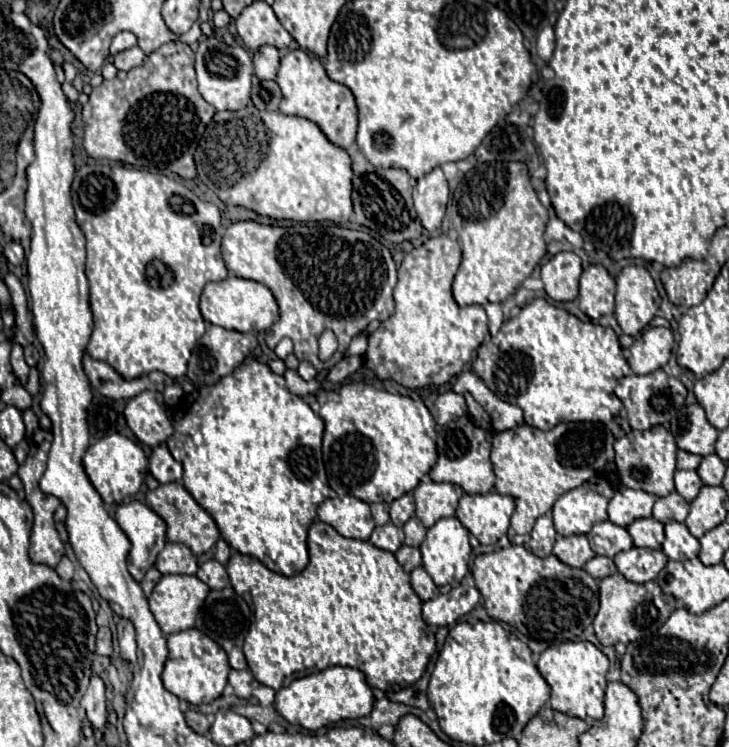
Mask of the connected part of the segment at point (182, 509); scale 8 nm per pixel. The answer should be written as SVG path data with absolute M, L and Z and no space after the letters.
M166 483L166 485L158 485L154 491L146 493L146 505L164 519L166 523L166 537L172 543L182 543L186 547L190 547L190 551L194 555L206 553L208 549L212 549L220 537L220 531L214 523L214 519L192 499L192 495L180 485L180 483Z

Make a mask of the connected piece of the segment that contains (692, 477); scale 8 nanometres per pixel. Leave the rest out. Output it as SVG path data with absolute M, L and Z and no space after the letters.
M676 471L674 485L676 485L676 491L690 503L698 495L698 491L704 483L696 471Z

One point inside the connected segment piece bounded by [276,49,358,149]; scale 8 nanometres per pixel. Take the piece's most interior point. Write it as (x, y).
(308, 92)

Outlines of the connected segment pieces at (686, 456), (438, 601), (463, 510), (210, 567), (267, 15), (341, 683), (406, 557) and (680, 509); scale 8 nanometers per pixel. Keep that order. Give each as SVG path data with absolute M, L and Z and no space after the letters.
M678 451L678 463L676 469L698 469L702 457L700 455L692 455L688 451Z
M458 585L450 593L426 601L422 605L422 617L428 625L452 627L456 625L458 617L470 613L478 601L480 601L480 593L476 587Z
M490 491L486 495L468 495L460 497L456 517L460 523L482 543L492 545L510 527L510 517L514 513L514 499L510 495L500 495Z
M210 559L210 561L202 563L202 565L198 567L196 577L198 577L200 581L204 581L210 589L224 589L224 587L230 583L228 573L226 573L226 567L224 567L222 563L218 563L216 559Z
M266 1L250 3L236 19L238 35L250 51L256 51L262 45L274 45L280 51L286 51L292 43L290 33L280 25L272 7Z
M328 667L324 671L294 679L288 687L276 691L274 709L292 725L300 725L308 731L318 731L340 719L358 719L370 715L374 705L372 689L368 687L364 673L352 667Z
M402 545L396 553L396 559L398 563L404 567L404 571L412 571L416 567L422 565L422 555L420 555L420 549L418 547L408 547L408 545Z
M672 491L668 497L660 497L654 503L652 517L660 523L670 523L670 521L684 521L690 511L690 505L676 493Z

